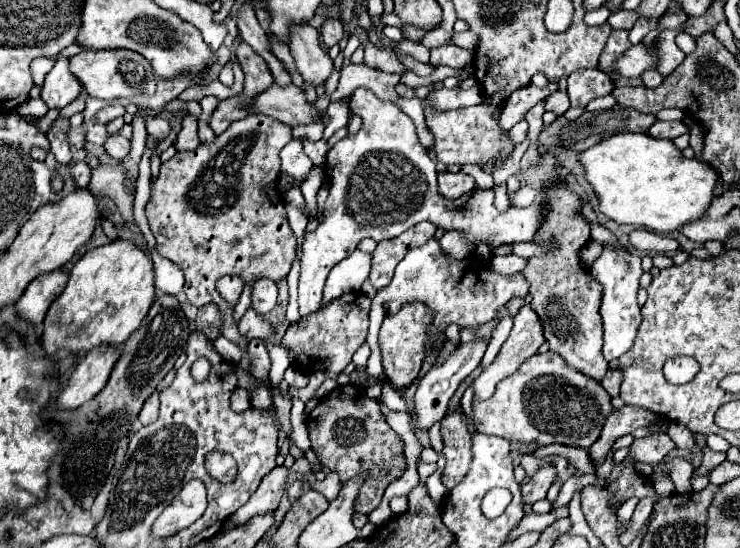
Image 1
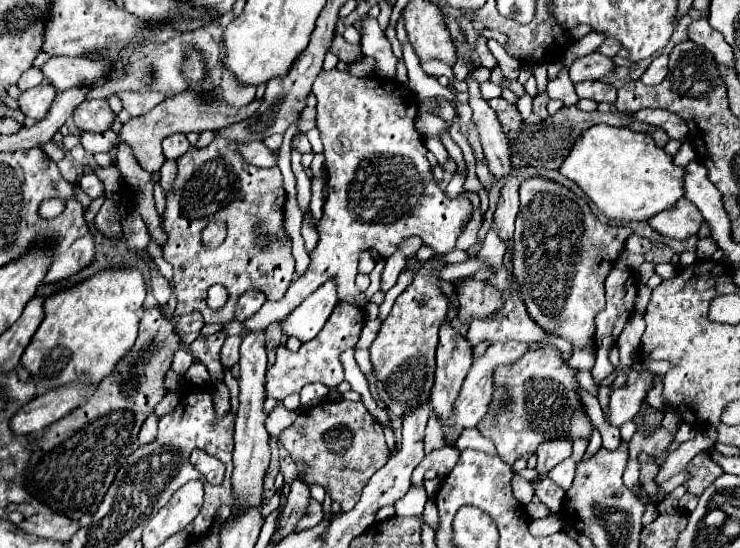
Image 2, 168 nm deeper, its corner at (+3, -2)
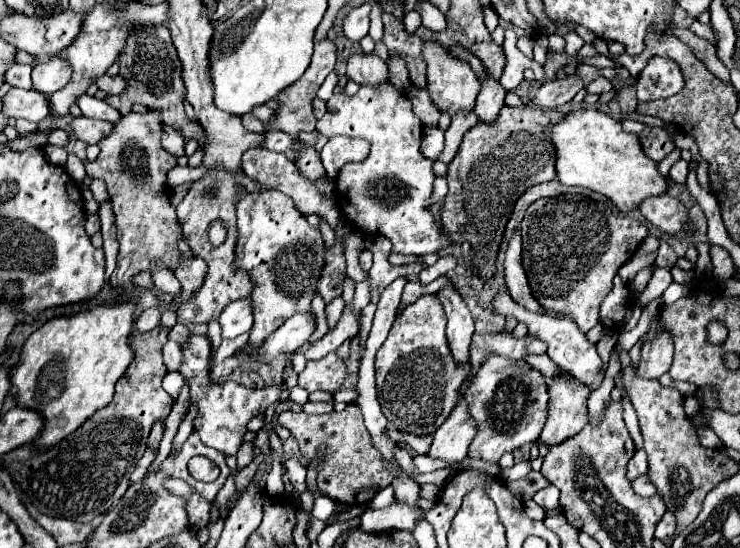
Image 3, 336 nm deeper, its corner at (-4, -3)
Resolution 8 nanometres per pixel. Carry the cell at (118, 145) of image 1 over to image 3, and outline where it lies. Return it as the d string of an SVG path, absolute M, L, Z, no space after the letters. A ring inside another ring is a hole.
M75 117L71 121L71 131L75 133L77 139L85 141L87 145L95 145L99 143L105 135L109 135L113 129L111 123L107 121L97 121L97 119L89 119L89 117Z

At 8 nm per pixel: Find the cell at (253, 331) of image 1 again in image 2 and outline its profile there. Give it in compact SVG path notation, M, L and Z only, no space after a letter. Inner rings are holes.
M228 336L222 350L220 350L220 360L224 366L234 366L238 362L238 346L242 342L242 336Z

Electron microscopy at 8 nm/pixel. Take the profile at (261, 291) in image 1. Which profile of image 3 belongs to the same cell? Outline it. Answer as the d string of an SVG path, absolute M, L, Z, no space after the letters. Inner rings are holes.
M239 299L227 305L223 313L219 315L219 325L221 325L221 335L225 339L235 339L241 333L249 333L253 325L253 315L251 315L251 305L247 299Z

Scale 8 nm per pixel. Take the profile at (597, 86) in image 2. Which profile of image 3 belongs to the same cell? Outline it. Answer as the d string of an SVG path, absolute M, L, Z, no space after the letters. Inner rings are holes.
M597 77L595 81L591 81L589 85L587 85L587 91L589 93L607 93L607 91L611 91L613 89L613 85L611 85L611 81L609 79L605 79L605 77Z

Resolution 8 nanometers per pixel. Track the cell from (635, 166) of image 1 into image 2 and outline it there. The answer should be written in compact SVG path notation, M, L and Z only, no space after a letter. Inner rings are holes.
M598 124L576 142L562 162L560 174L576 182L608 220L646 222L664 210L672 210L686 196L684 178L688 172L676 166L672 156L654 144L650 134Z

